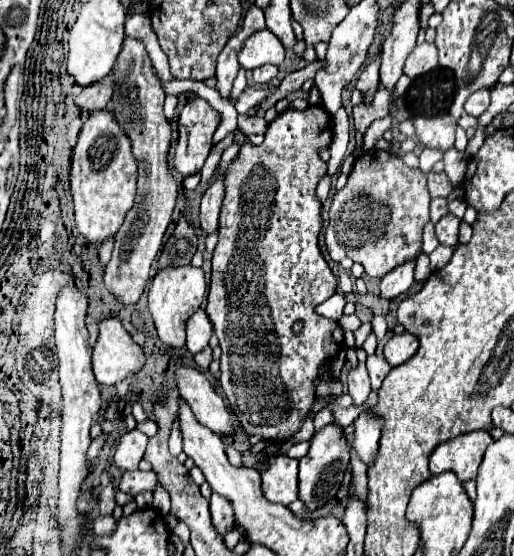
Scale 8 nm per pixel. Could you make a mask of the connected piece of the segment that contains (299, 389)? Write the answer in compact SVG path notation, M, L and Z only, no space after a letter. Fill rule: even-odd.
M309 106L307 110L301 110L301 112L299 110L285 110L269 124L267 132L265 132L265 142L261 146L255 146L251 142L243 144L239 154L233 158L233 162L225 170L225 198L223 198L223 206L221 206L221 214L219 214L219 232L217 232L219 242L213 252L213 276L211 276L209 296L207 296L207 314L213 322L215 334L219 338L219 346L223 350L221 378L219 378L223 394L227 396L231 410L237 416L243 430L247 434L259 434L261 440L269 442L269 446L263 450L265 458L261 462L261 470L267 468L277 458L279 450L299 432L303 422L309 418L311 408L315 404L315 378L319 378L319 368L325 366L327 362L331 362L339 354L343 340L345 340L339 322L323 318L315 312L315 308L321 302L325 302L329 296L333 296L337 292L337 278L333 276L333 272L331 272L331 268L319 248L319 232L323 228L323 218L321 218L321 202L315 196L315 188L317 188L319 180L327 174L327 164L321 160L319 152L321 152L321 148L329 148L331 140L333 140L333 118L323 106ZM295 320L303 320L303 330L297 336L291 332L291 326Z

